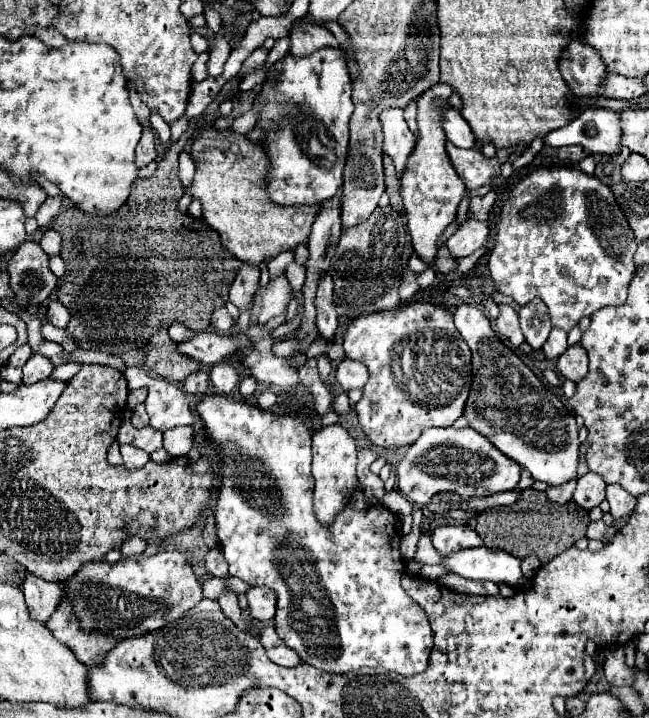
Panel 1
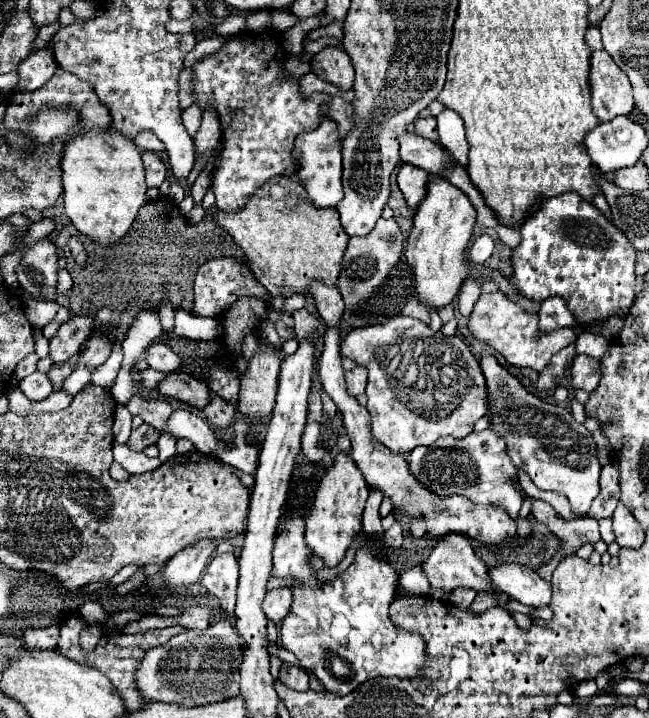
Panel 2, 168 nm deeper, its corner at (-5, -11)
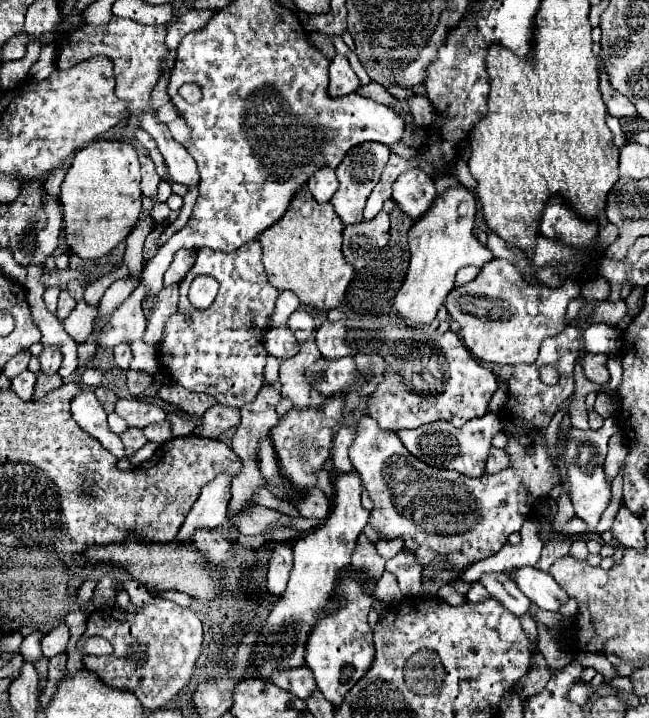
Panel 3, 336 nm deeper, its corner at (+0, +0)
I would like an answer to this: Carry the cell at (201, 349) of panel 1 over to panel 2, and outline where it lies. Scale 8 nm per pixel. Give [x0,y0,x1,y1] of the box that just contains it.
[146,342,184,372]

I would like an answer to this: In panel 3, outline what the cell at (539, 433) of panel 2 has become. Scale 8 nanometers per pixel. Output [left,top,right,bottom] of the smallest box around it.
[565,417,619,529]

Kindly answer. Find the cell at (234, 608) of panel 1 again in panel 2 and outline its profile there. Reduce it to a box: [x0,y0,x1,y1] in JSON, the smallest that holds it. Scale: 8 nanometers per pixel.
[202,552,238,614]

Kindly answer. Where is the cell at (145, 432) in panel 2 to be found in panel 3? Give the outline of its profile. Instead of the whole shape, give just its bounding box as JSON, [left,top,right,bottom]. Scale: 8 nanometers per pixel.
[121,427,147,457]

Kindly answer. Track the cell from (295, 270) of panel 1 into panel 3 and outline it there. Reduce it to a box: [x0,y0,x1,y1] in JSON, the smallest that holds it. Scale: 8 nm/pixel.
[271,291,299,325]

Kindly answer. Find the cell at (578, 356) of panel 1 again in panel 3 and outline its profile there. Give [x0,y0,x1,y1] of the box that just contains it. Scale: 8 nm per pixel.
[581,353,611,383]

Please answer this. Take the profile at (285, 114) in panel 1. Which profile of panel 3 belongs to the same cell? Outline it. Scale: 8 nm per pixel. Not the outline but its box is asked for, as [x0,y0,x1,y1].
[307,167,339,203]

